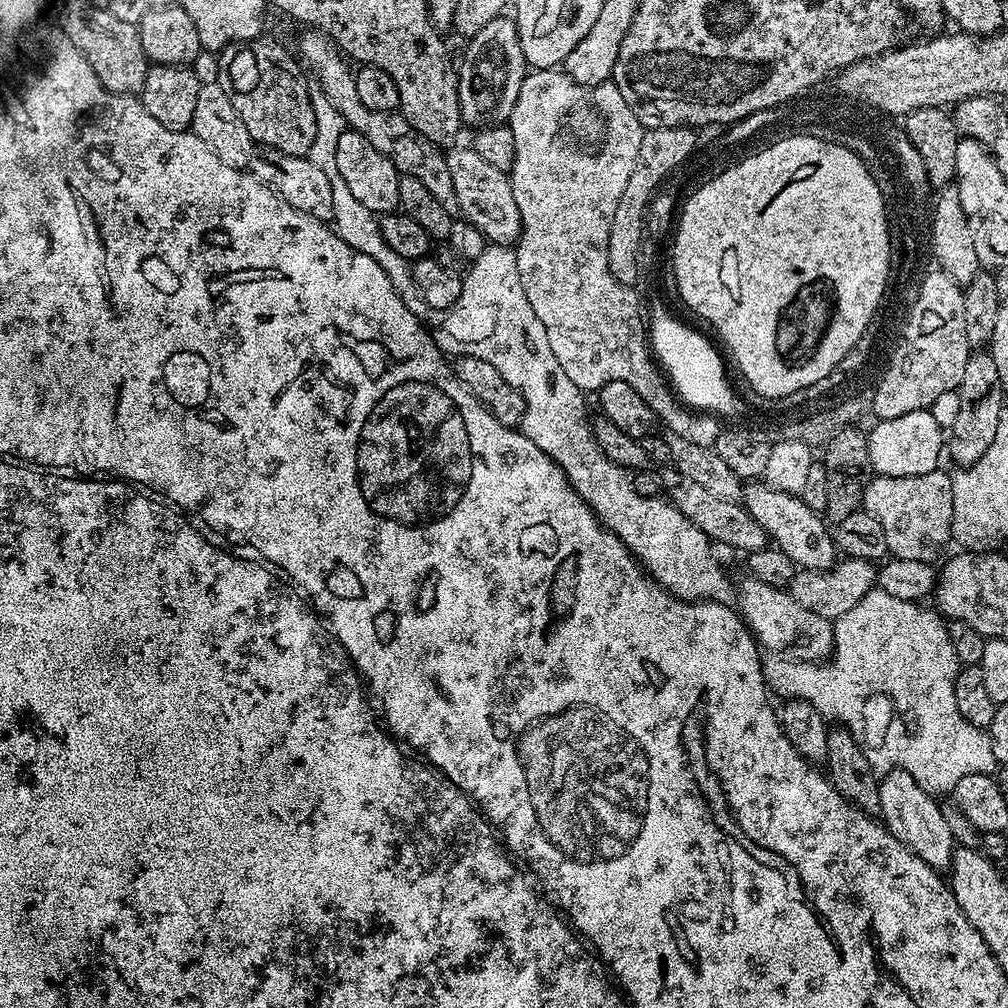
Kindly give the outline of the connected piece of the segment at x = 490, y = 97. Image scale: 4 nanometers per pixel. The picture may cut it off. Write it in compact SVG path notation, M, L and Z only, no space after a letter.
M504 19L486 22L486 26L482 26L482 30L478 30L478 34L467 41L464 61L458 64L460 118L473 130L507 125L512 118L514 102L518 102L518 90L522 90L526 61L522 54L520 35L515 19Z

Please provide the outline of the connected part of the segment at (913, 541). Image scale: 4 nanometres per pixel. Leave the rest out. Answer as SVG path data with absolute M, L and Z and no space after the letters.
M937 470L930 474L918 474L917 476L911 476L910 478L894 478L893 476L877 476L873 475L872 479L868 481L868 484L864 488L864 498L862 501L863 511L871 514L877 522L882 522L882 531L886 533L886 546L889 553L895 559L916 559L923 561L931 561L931 556L936 556L944 548L944 543L949 543L952 534L952 515L954 514L954 494L952 493L952 478L951 475L944 470Z

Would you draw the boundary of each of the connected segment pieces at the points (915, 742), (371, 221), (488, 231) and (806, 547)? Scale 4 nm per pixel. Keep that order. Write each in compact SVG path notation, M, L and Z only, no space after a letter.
M876 586L859 604L859 611L864 611L864 616L857 620L837 619L832 624L834 647L827 662L790 660L779 654L768 654L762 660L764 682L775 695L777 692L784 696L785 701L807 700L824 715L825 721L847 728L860 743L873 768L901 768L922 786L922 790L930 794L950 794L966 774L991 773L997 762L994 750L990 750L987 731L970 726L970 722L958 714L958 706L954 706L958 661L948 637L945 617L919 607L922 607L919 603L900 601Z
M317 95L314 103L316 105L316 141L311 155L322 165L324 172L330 178L330 186L334 190L334 214L332 215L334 231L342 238L342 242L346 242L354 250L366 254L366 258L374 258L374 262L378 262L378 266L382 266L382 270L386 270L386 276L391 278L392 284L397 288L401 287L403 285L402 276L405 277L408 272L407 263L400 255L394 254L394 250L390 250L390 246L386 246L386 238L382 238L377 213L366 210L366 206L362 206L362 202L358 202L358 198L354 198L354 194L350 194L342 174L336 171L334 159L336 147L346 125L327 96Z
M472 146L448 152L446 156L450 170L450 182L454 182L454 194L460 207L459 215L473 224L494 244L515 245L520 239L522 218L518 214L518 202L514 202L514 190L509 173L490 166Z
M748 482L743 485L742 503L754 522L768 533L769 541L784 551L797 569L827 572L837 563L836 541L829 525L799 495L782 493L765 482Z

